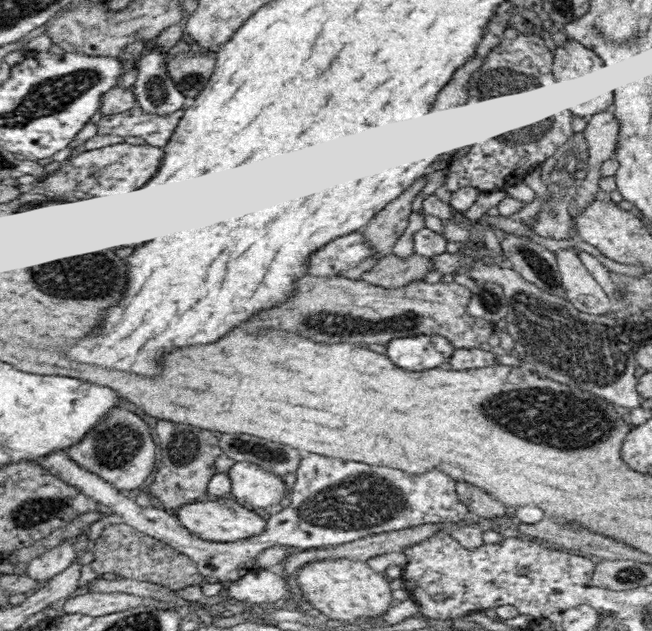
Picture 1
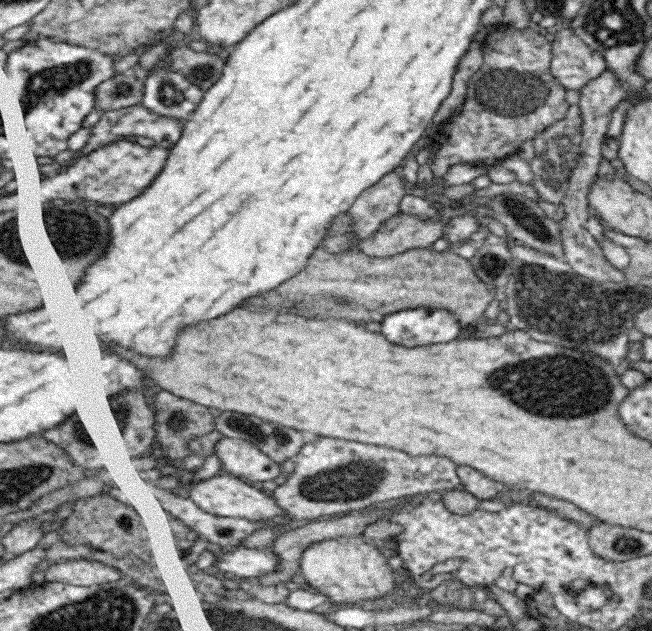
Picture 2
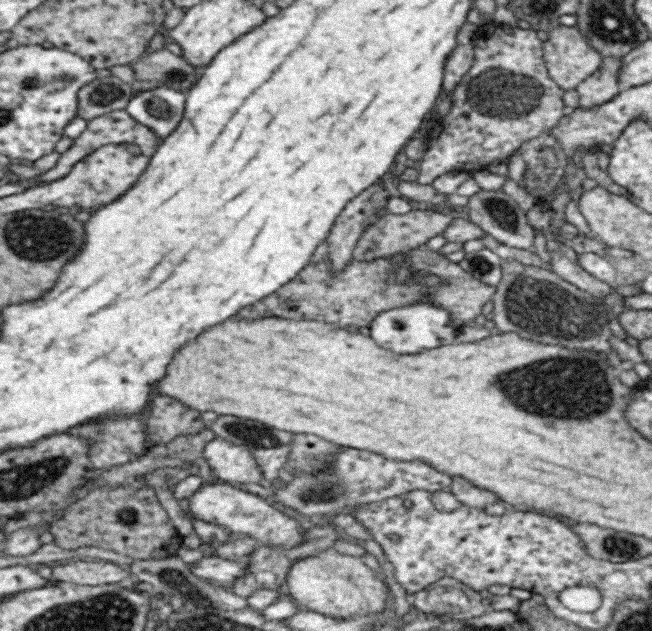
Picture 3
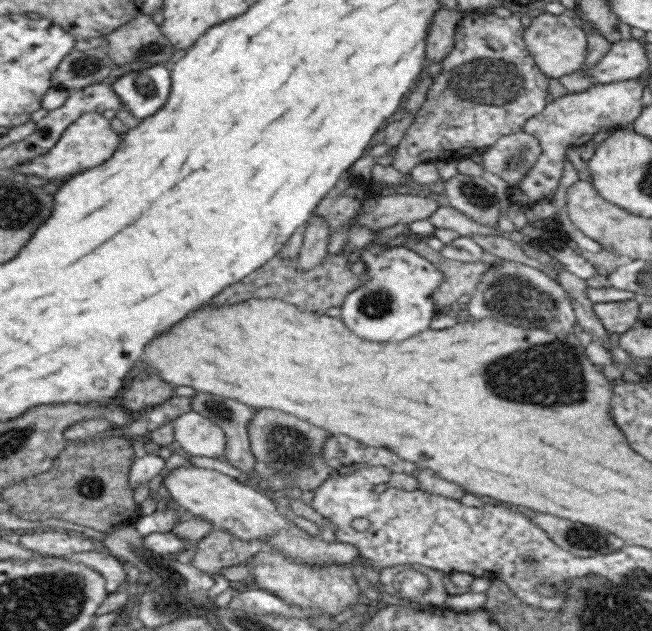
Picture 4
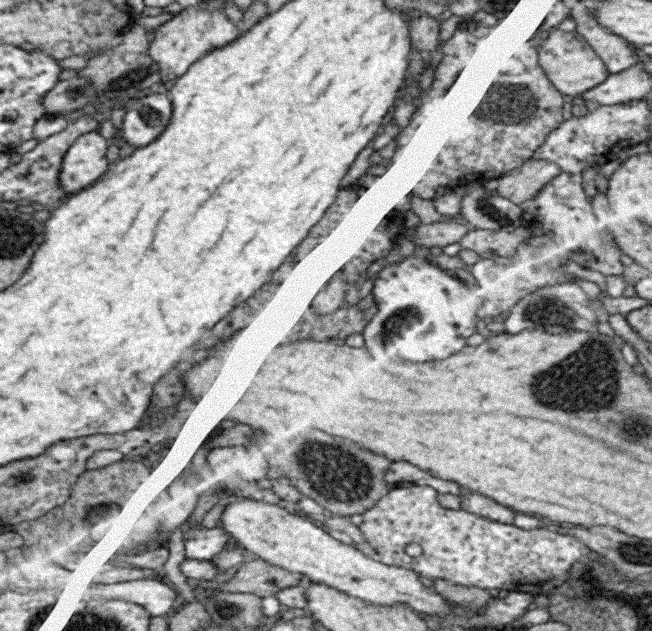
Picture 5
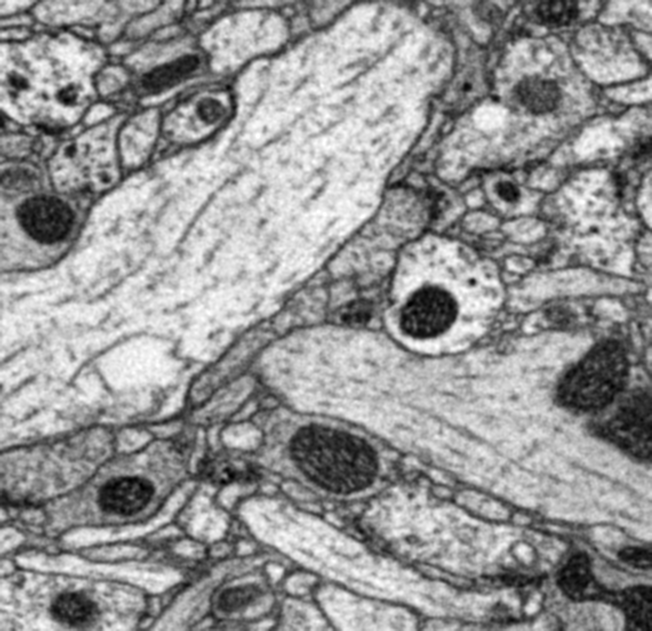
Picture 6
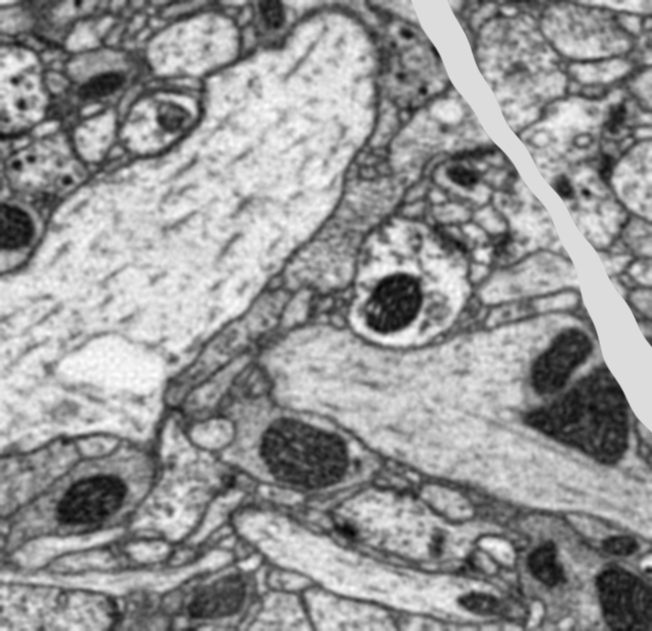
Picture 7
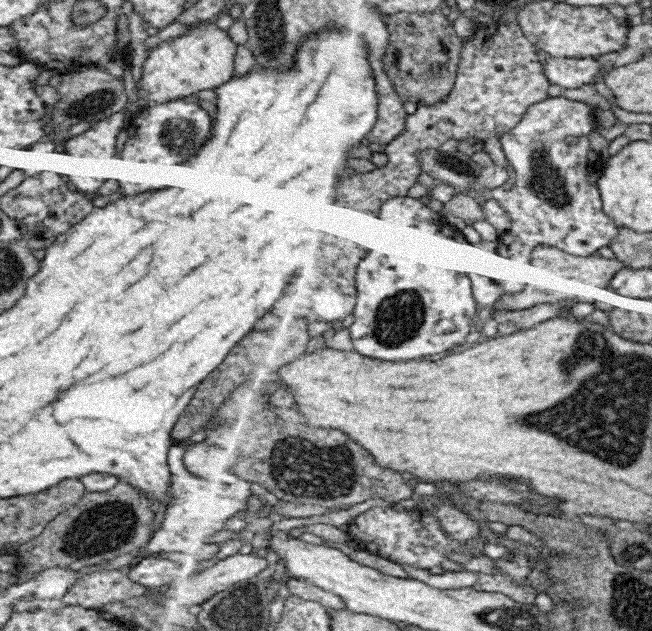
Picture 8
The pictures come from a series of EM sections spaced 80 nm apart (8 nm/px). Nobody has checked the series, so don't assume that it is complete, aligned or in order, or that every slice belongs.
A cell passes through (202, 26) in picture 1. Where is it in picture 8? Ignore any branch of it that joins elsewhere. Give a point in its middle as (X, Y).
(203, 59)

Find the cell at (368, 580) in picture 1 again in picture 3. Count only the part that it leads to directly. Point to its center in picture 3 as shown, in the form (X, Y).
(339, 587)

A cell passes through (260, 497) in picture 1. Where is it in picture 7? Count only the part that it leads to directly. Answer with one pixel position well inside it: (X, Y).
(216, 434)

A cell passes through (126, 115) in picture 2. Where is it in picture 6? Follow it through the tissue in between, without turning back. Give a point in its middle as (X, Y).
(88, 164)

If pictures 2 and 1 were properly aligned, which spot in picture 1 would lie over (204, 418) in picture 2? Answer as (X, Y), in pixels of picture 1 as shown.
(206, 443)

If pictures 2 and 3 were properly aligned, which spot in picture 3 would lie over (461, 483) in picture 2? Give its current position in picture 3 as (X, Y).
(453, 486)

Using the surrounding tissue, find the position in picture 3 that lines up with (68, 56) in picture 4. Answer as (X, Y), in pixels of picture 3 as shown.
(82, 86)

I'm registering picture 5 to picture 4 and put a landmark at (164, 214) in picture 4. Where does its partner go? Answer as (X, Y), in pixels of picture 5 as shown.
(166, 233)

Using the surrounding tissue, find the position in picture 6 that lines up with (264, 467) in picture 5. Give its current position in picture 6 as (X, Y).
(269, 452)

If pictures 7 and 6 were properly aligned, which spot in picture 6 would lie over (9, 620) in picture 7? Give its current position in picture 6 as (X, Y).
(42, 608)

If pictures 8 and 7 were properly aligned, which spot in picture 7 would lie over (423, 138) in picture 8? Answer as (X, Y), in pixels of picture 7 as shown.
(416, 144)

